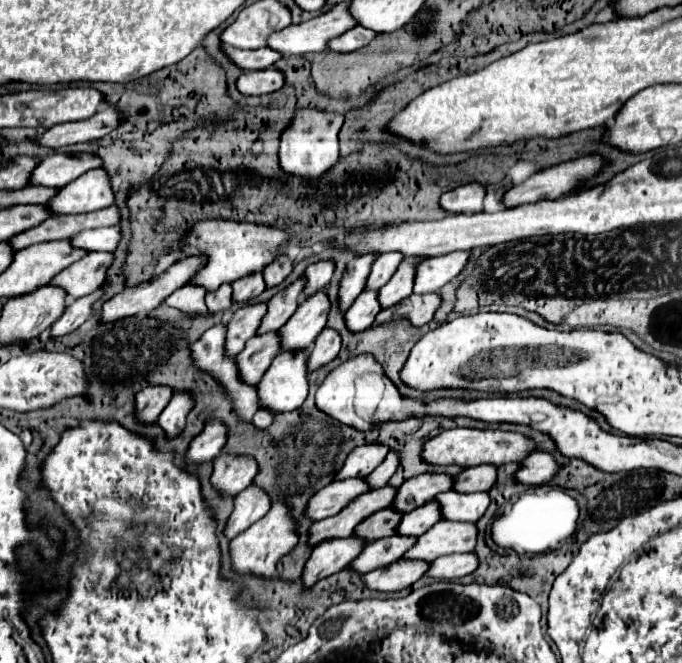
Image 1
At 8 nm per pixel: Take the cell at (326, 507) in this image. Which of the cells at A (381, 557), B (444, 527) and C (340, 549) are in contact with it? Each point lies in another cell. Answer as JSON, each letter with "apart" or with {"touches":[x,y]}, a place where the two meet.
{"A":"apart","B":"apart","C":"apart"}

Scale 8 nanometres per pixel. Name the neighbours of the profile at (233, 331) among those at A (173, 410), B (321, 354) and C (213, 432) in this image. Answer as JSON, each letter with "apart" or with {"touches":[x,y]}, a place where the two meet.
{"A":"apart","B":"apart","C":"apart"}

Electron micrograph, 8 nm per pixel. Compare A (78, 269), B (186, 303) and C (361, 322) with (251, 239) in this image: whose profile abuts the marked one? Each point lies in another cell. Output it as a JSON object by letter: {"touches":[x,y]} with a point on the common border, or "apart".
{"A":"apart","B":{"touches":[199,285]},"C":"apart"}

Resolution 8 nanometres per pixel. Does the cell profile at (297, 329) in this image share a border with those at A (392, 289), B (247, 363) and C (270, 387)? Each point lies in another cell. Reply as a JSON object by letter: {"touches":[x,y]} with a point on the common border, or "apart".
{"A":"apart","B":{"touches":[281,339]},"C":{"touches":[296,349]}}

